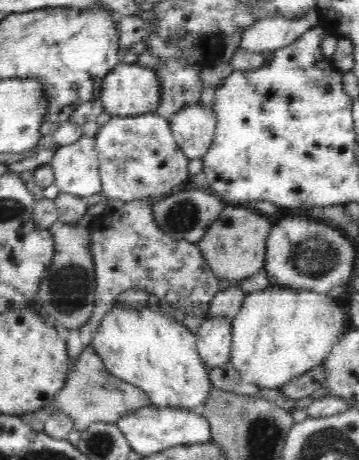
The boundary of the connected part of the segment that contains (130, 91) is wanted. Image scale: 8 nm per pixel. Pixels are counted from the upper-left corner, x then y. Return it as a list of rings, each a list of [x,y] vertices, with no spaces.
[[[121,63],[115,69],[111,69],[103,77],[103,85],[99,91],[105,112],[109,116],[139,116],[144,114],[155,114],[161,103],[159,91],[161,91],[161,82],[153,68],[142,67],[139,64],[127,65]]]

